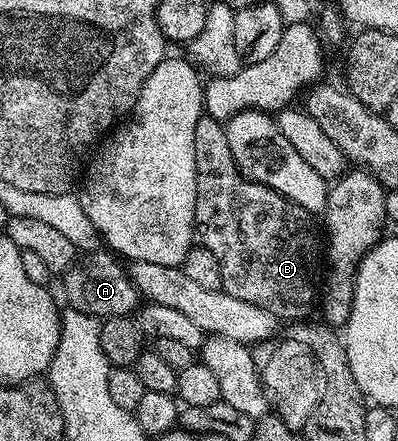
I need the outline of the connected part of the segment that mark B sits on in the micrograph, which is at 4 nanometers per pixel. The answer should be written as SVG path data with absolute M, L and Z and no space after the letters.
M202 115L199 123L195 123L195 171L197 172L197 198L195 199L195 211L193 212L193 231L195 234L196 244L202 245L207 251L211 251L211 255L215 255L215 259L219 259L219 267L223 271L223 283L221 288L225 292L235 295L235 299L243 299L243 303L255 303L255 307L263 307L267 311L271 311L278 319L285 317L297 317L293 319L301 319L305 312L313 305L313 300L318 300L319 289L317 293L317 268L320 267L321 261L323 265L323 249L317 245L313 245L313 221L309 210L299 207L291 199L287 199L283 195L279 195L271 187L267 187L258 181L250 181L249 178L241 174L237 169L235 159L231 155L231 147L227 143L227 135L222 122L215 118Z

